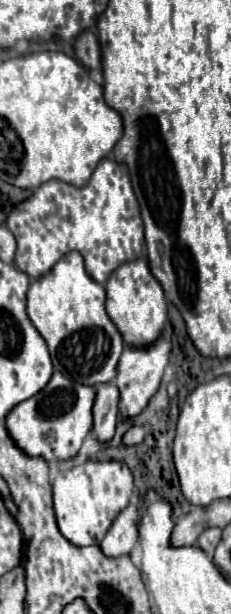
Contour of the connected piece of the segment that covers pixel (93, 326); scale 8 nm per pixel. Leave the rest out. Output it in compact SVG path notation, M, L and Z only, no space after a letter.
M80 252L62 256L50 272L32 282L28 290L28 316L40 336L46 340L54 370L80 384L102 384L114 380L118 360L124 350L124 338L106 314L106 290L84 268Z

